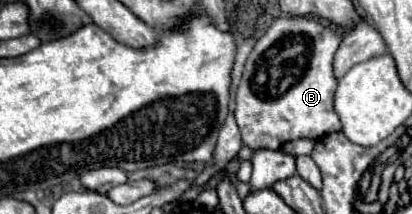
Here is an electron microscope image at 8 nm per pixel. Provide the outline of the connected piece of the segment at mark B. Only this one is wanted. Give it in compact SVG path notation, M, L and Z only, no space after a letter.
M277 18L255 42L243 70L235 98L235 120L243 144L257 150L277 150L297 138L323 138L341 130L333 110L337 78L333 74L333 56L341 44L341 32L323 26L313 18Z

